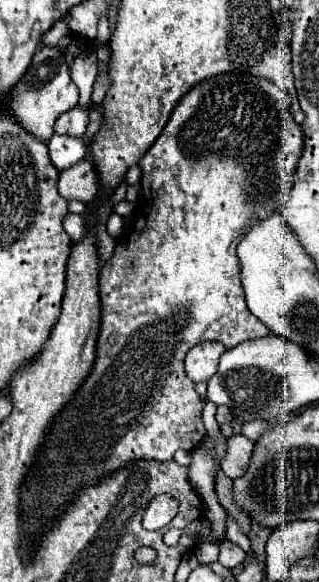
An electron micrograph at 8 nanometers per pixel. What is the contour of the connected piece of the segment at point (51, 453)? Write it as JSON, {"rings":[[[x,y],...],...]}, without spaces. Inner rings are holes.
{"rings":[[[223,72],[211,78],[205,78],[197,86],[193,86],[173,108],[173,114],[169,122],[165,124],[163,132],[155,140],[155,144],[147,150],[147,154],[139,160],[139,166],[143,170],[141,176],[141,200],[139,200],[139,214],[133,224],[133,232],[121,240],[115,248],[115,254],[111,260],[103,266],[101,278],[99,278],[99,298],[101,298],[101,326],[97,334],[97,352],[95,352],[95,364],[85,378],[85,382],[77,388],[75,396],[67,406],[61,408],[61,412],[53,418],[49,432],[45,436],[45,442],[29,470],[29,474],[23,480],[23,486],[19,490],[21,494],[21,514],[19,514],[19,554],[25,564],[31,562],[31,556],[35,552],[35,546],[39,542],[39,536],[55,526],[57,518],[63,514],[63,510],[69,506],[69,502],[89,486],[99,484],[105,480],[105,476],[115,474],[117,470],[129,466],[133,460],[157,460],[165,462],[171,460],[177,450],[195,450],[203,438],[205,438],[205,426],[201,420],[201,410],[205,400],[195,392],[195,382],[189,380],[189,376],[183,370],[183,358],[187,350],[191,350],[195,344],[203,340],[219,340],[225,348],[233,348],[245,340],[267,336],[269,330],[265,324],[261,324],[259,318],[255,318],[245,300],[243,300],[243,286],[239,278],[239,260],[235,254],[237,244],[241,242],[243,232],[247,232],[255,222],[265,218],[267,214],[283,210],[283,202],[287,202],[287,194],[291,190],[291,172],[297,166],[299,154],[303,150],[303,132],[301,126],[295,124],[291,110],[289,110],[289,96],[275,86],[267,78],[257,78],[241,72]]]}

